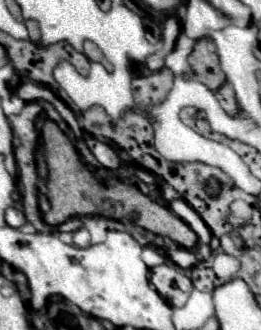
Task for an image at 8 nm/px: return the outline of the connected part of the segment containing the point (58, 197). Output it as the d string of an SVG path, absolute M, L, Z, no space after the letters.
M46 120L42 126L42 142L44 142L44 150L46 150L46 164L48 164L48 184L46 184L48 192L46 194L48 194L48 202L50 202L50 210L42 216L42 220L46 224L58 226L72 216L84 216L84 214L110 216L110 208L114 206L116 218L132 220L136 216L138 226L142 226L154 234L160 234L164 238L170 238L170 240L178 242L182 248L192 250L198 244L198 236L184 220L174 216L168 206L158 204L156 200L150 200L150 196L146 196L142 190L138 190L138 186L130 186L116 178L100 182L92 174L92 170L86 168L76 146L66 138L66 134L52 120Z

